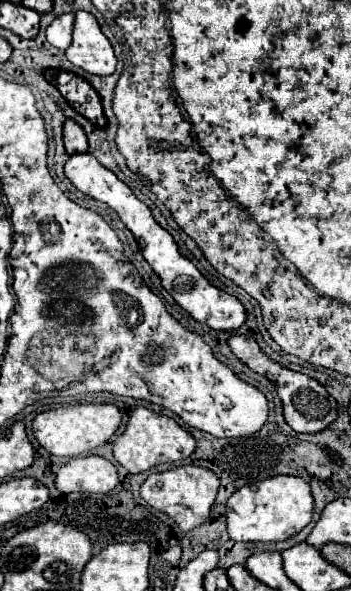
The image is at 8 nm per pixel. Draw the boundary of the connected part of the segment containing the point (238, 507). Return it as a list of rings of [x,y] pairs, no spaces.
[[[273,476],[253,486],[239,488],[227,500],[227,532],[239,542],[279,542],[301,532],[313,516],[311,488],[297,476]]]

